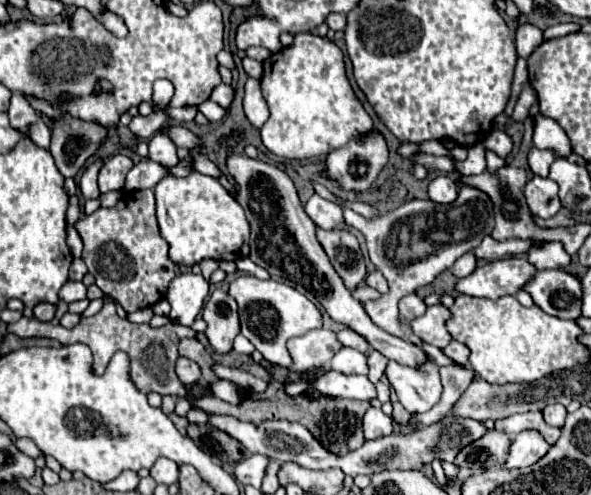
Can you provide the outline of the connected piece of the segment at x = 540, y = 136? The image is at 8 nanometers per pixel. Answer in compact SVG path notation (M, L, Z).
M542 113L534 117L534 145L538 149L552 149L558 157L568 157L572 153L570 139L562 131L562 127Z

